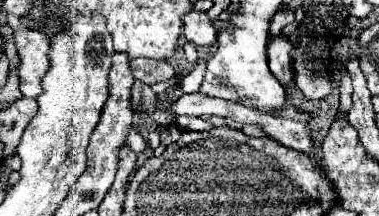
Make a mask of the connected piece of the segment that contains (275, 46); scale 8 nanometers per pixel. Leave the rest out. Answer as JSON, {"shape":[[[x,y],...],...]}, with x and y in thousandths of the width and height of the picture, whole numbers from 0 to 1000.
{"shape":[[[718,176],[707,194],[707,296],[718,343],[739,370],[739,389],[760,389],[770,370],[770,194],[760,176]]]}

